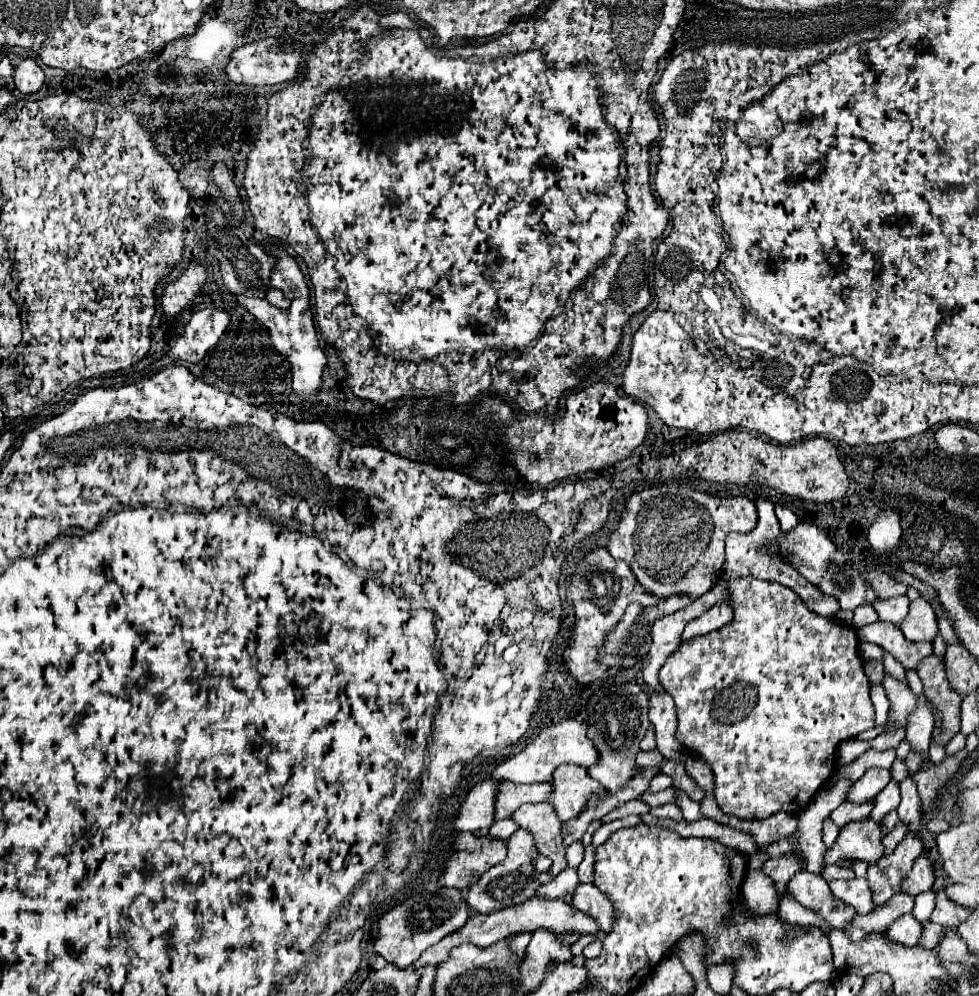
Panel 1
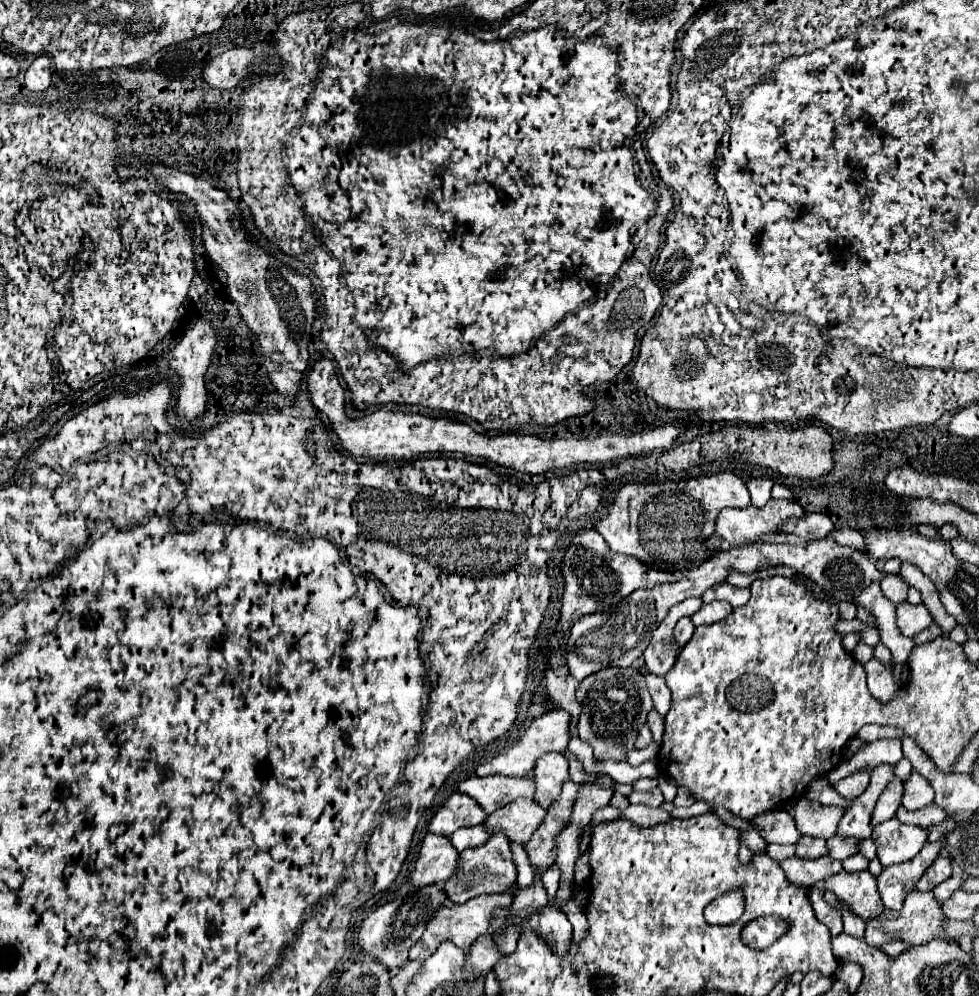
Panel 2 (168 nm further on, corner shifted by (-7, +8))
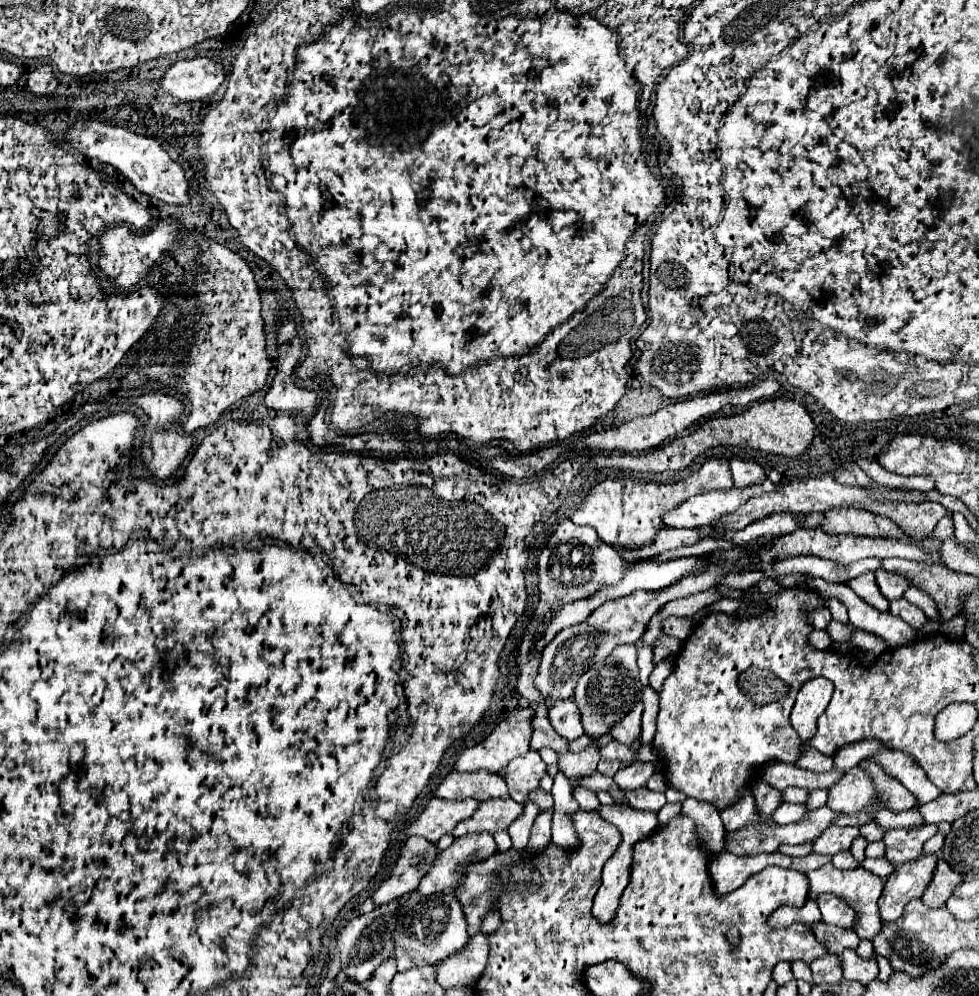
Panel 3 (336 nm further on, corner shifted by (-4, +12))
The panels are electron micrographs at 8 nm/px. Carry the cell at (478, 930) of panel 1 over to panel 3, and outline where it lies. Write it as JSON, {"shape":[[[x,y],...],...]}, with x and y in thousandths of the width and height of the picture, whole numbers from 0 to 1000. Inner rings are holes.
{"shape":[[[463,896],[440,898],[440,900],[424,898],[414,906],[408,920],[410,920],[408,932],[401,936],[401,942],[406,942],[403,962],[406,962],[408,976],[420,970],[430,970],[434,966],[438,968],[450,966],[467,958],[467,954],[471,954],[479,944],[475,916]]]}

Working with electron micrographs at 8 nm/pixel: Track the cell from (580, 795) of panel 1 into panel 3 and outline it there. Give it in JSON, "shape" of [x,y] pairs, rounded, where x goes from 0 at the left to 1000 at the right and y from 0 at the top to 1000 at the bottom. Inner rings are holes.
{"shape":[[[540,753],[536,759],[526,761],[516,771],[516,781],[520,785],[520,799],[532,807],[540,803],[540,797],[551,791],[559,769],[549,753]]]}

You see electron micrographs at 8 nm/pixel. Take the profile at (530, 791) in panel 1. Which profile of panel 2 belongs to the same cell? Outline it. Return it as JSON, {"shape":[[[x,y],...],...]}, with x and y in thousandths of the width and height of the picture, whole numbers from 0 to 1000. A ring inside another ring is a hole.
{"shape":[[[478,779],[468,787],[468,795],[480,797],[496,817],[525,805],[531,799],[545,799],[545,783],[543,781],[519,781],[519,779]]]}

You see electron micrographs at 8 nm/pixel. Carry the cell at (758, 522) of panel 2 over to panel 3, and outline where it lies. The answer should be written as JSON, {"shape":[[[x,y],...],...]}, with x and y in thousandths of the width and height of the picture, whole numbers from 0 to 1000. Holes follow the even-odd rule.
{"shape":[[[781,482],[779,486],[761,492],[749,490],[745,494],[712,496],[702,504],[698,504],[692,512],[681,514],[677,518],[677,524],[685,530],[724,530],[736,518],[751,514],[765,500],[785,496],[785,494],[794,494],[794,488],[788,482]]]}

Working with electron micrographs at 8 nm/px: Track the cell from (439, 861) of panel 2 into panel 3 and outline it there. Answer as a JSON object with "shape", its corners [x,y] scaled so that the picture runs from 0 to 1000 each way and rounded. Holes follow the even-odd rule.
{"shape":[[[418,839],[414,843],[414,849],[410,851],[410,859],[401,871],[401,878],[381,898],[383,908],[385,910],[395,908],[397,904],[424,894],[432,884],[432,880],[440,873],[446,859],[448,853],[442,845],[428,839]]]}

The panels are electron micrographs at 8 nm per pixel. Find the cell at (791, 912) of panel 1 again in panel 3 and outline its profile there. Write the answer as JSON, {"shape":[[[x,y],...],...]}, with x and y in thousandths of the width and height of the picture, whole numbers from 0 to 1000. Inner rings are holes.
{"shape":[[[835,926],[830,936],[835,938],[835,944],[839,944],[839,948],[843,948],[843,952],[849,958],[857,958],[863,952],[875,952],[875,946],[877,946],[877,940],[873,938],[873,934],[857,932],[845,926]]]}

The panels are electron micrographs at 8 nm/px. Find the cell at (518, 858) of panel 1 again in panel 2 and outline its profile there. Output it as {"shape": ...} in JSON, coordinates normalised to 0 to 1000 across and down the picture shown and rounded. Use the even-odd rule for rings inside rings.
{"shape":[[[507,835],[501,839],[501,843],[492,849],[486,851],[476,851],[470,855],[470,873],[458,886],[451,890],[456,896],[458,904],[464,908],[474,908],[484,900],[490,898],[507,898],[507,896],[517,896],[521,890],[527,886],[527,871],[523,865],[523,855],[521,855],[521,843]]]}

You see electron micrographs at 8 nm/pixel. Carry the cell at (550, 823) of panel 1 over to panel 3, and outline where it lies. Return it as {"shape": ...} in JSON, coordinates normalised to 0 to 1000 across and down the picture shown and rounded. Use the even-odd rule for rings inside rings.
{"shape":[[[506,801],[499,805],[491,805],[487,817],[477,825],[469,825],[463,833],[463,839],[473,839],[481,835],[512,835],[522,829],[534,817],[534,807],[526,805],[524,801]]]}

